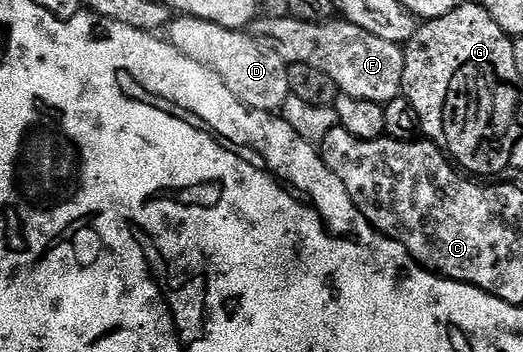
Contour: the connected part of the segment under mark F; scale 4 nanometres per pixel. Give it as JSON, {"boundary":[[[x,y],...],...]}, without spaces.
{"boundary":[[[283,16],[283,18],[259,17],[252,26],[253,33],[265,45],[271,46],[287,64],[308,64],[308,68],[320,68],[320,72],[332,76],[336,80],[339,91],[348,96],[356,96],[356,100],[372,100],[388,103],[402,94],[404,80],[404,50],[397,42],[380,40],[380,36],[372,36],[372,32],[364,32],[364,28],[356,28],[356,24],[345,20],[328,22],[305,22],[299,18]]]}

